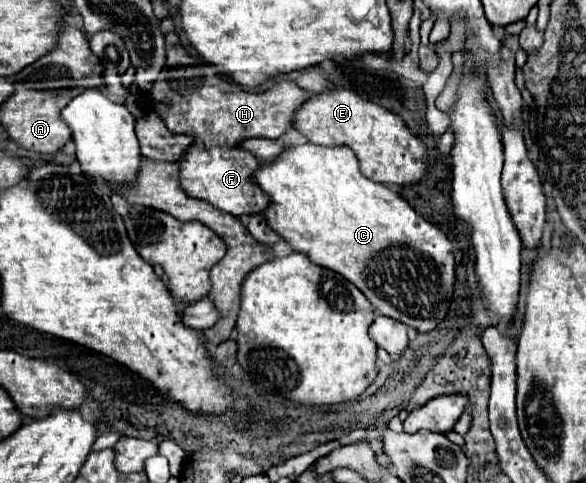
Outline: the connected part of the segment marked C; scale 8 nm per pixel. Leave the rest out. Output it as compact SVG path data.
M297 145L297 147L287 147L287 151L275 161L275 163L267 163L263 165L257 173L255 173L255 181L259 183L259 187L271 197L271 207L265 215L269 227L279 233L295 251L305 253L315 265L321 265L325 269L331 269L339 275L343 275L347 281L351 281L375 307L377 313L397 319L409 327L413 327L419 333L431 333L433 329L439 327L439 323L445 319L447 311L449 311L449 303L453 301L453 287L455 287L455 253L453 253L453 245L447 239L447 235L435 227L433 223L429 223L425 217L421 217L395 189L383 185L383 183L375 183L371 179L367 179L361 171L359 171L359 161L355 157L355 153L349 147L321 147L321 145Z

